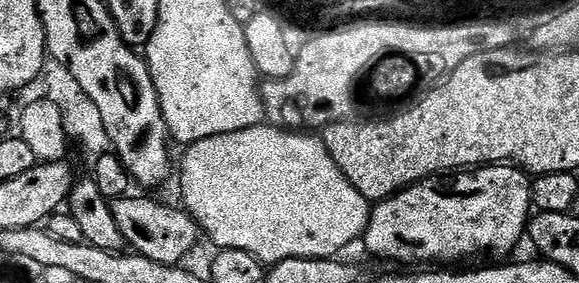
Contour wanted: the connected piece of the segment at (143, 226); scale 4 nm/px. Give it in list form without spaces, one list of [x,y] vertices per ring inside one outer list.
[[[130,194],[112,201],[115,222],[123,234],[126,245],[136,255],[151,258],[151,262],[180,265],[181,260],[197,244],[199,225],[184,207],[168,208],[157,200],[148,200],[145,196]]]

